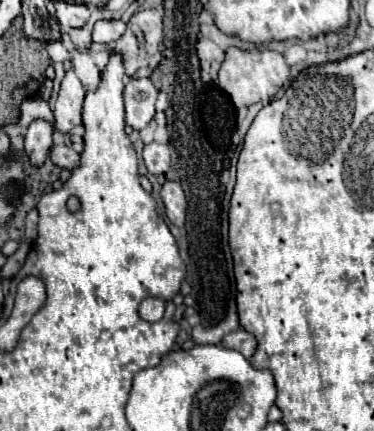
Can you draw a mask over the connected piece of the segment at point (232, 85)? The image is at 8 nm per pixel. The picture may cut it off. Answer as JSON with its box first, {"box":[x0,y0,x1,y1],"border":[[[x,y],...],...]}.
{"box":[218,48,290,108],"border":[[[230,48],[226,52],[226,60],[220,68],[218,74],[218,86],[230,94],[232,102],[236,108],[242,106],[252,106],[256,102],[270,102],[286,84],[290,76],[290,66],[286,64],[284,56],[272,50],[262,50],[262,52],[244,52],[238,48]]]}

